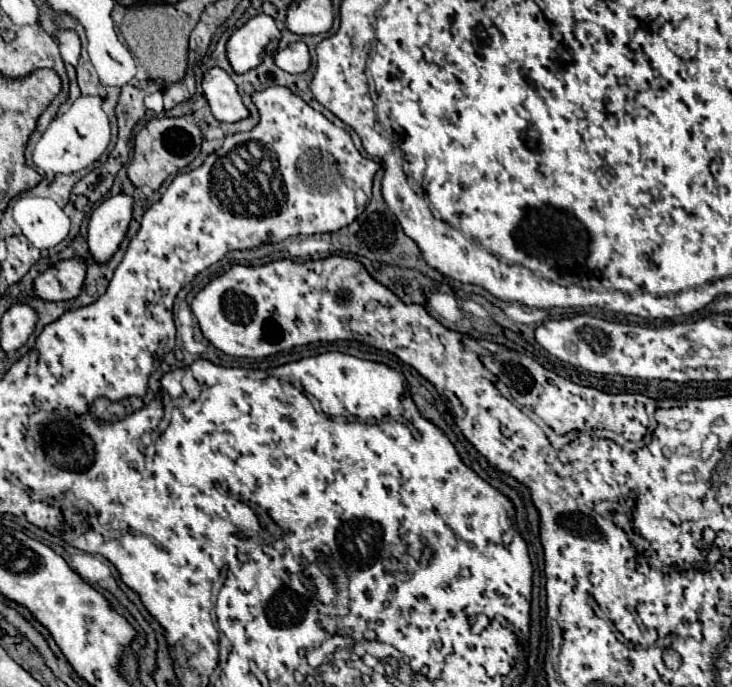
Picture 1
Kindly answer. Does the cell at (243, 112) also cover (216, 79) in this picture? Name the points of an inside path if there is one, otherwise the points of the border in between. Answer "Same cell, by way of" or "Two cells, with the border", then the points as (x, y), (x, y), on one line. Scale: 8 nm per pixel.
Same cell, by way of (223, 97)

